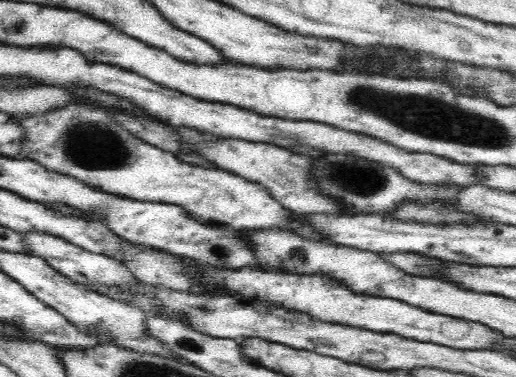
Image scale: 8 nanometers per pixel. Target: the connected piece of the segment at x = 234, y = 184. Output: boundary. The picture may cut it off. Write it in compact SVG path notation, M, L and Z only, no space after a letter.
M70 104L16 121L24 128L24 134L28 134L24 158L50 171L76 177L94 190L136 201L180 205L202 222L234 230L282 229L306 239L306 242L336 245L313 225L272 199L264 187L226 170L187 165L172 153L135 139L100 108Z

